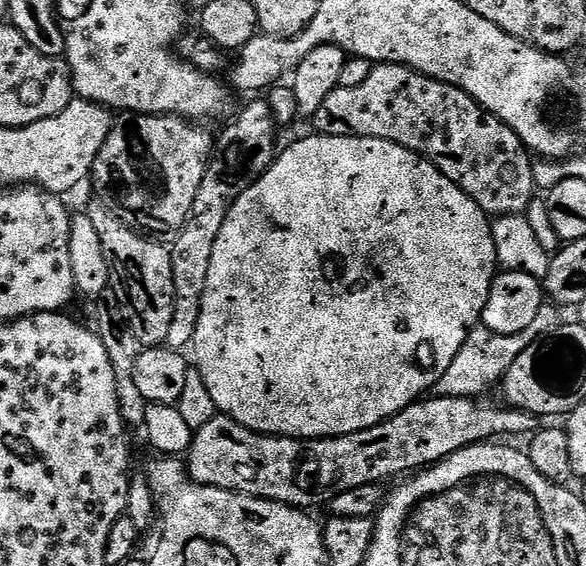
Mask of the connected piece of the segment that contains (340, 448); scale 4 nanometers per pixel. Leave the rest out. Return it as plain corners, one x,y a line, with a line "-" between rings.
430,395
376,427
343,437
324,437
321,441
254,433
230,417
214,415
211,421
197,426
188,454
188,476
195,485
228,489
244,497
263,497
306,511
309,505
325,506
336,495
344,495
344,491
437,465
469,445
510,439
506,437
518,437
521,433
530,435
539,428
539,418
513,407
501,408
472,397

